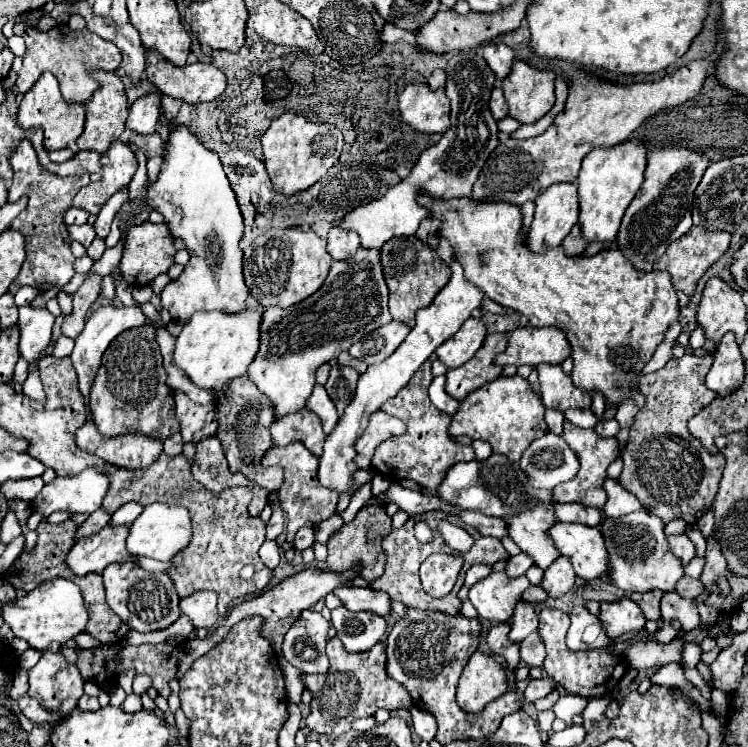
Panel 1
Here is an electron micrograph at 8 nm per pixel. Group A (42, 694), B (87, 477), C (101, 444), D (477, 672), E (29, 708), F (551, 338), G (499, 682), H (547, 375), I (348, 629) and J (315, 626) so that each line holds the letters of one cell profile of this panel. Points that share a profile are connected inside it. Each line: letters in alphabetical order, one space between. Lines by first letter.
A
B
C
D G
E
F
H
I
J

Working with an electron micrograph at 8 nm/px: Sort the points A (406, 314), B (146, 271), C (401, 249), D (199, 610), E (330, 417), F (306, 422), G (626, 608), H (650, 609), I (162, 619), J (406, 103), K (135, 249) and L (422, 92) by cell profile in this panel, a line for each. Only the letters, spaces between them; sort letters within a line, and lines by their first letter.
A C
B K
D
E
F
G
H
I
J L

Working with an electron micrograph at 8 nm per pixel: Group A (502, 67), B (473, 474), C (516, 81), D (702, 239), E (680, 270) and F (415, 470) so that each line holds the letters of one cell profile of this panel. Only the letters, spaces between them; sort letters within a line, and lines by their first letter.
A
B
C
D E
F

